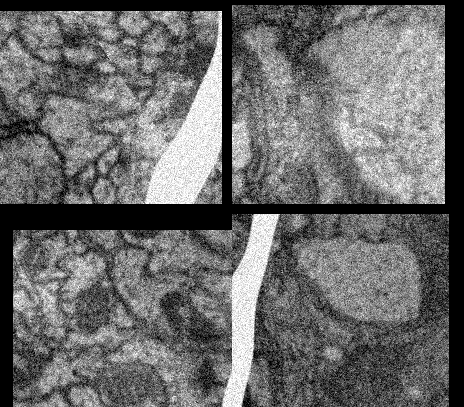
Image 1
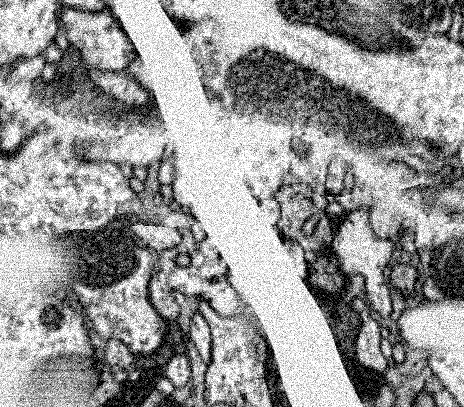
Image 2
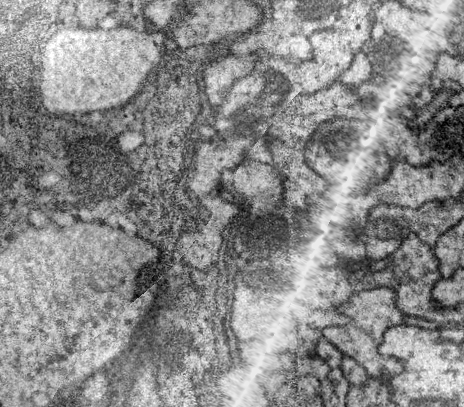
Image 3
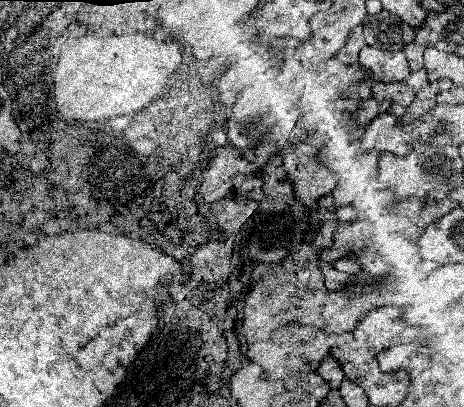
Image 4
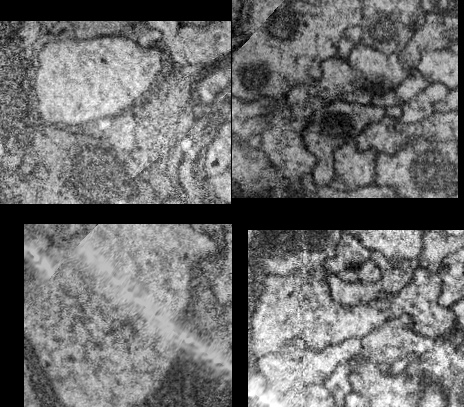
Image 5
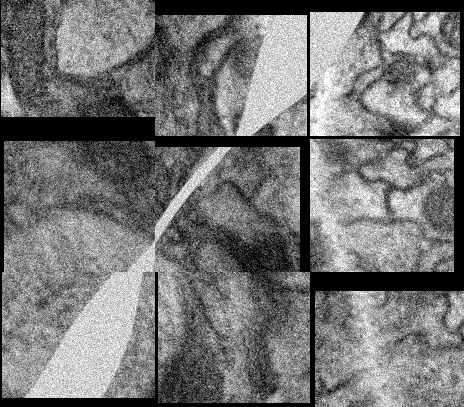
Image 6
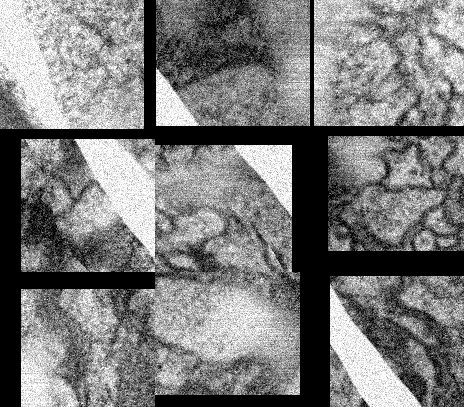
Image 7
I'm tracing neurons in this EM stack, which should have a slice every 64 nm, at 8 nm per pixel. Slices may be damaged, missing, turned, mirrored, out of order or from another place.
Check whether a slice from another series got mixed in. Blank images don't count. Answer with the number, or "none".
2

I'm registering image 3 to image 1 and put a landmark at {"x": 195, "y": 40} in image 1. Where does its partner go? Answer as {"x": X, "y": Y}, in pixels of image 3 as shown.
{"x": 275, "y": 209}

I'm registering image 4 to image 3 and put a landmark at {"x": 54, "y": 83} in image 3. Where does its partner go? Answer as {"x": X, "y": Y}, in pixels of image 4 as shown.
{"x": 67, "y": 87}

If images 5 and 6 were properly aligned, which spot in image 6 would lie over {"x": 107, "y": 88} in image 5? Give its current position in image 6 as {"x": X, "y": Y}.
{"x": 117, "y": 37}

